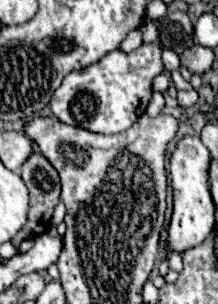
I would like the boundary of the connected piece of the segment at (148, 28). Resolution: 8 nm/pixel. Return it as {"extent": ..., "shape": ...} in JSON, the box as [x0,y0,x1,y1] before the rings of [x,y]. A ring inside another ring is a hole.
{"extent":[141,18,157,44],"shape":[[[149,18],[141,24],[141,34],[143,34],[143,44],[151,44],[151,42],[157,42],[157,24],[151,22]]]}

